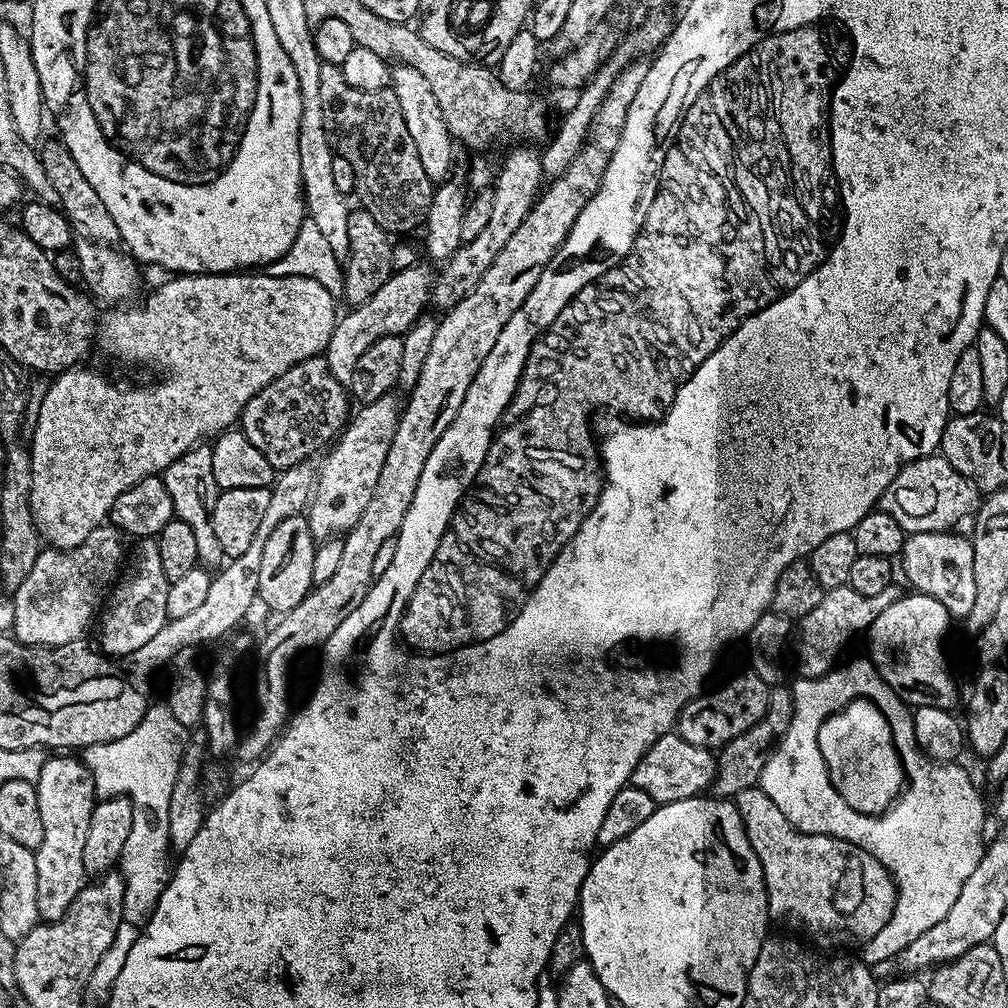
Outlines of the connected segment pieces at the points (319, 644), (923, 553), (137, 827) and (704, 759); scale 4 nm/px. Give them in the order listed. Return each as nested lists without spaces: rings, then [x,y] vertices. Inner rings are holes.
[[[647,59],[633,60],[625,66],[622,74],[618,74],[614,86],[610,86],[606,98],[602,98],[602,106],[598,106],[598,114],[574,162],[570,162],[563,174],[549,183],[552,185],[548,189],[545,187],[539,193],[522,226],[518,226],[510,242],[498,250],[498,258],[494,258],[490,270],[482,274],[478,286],[474,286],[462,302],[439,317],[434,343],[430,345],[422,374],[418,374],[418,382],[403,401],[400,421],[396,423],[394,438],[390,438],[390,450],[386,450],[386,462],[382,462],[374,494],[370,494],[370,503],[366,510],[362,510],[362,518],[358,518],[358,522],[354,522],[352,529],[343,537],[342,558],[336,573],[329,581],[315,585],[306,598],[294,606],[294,610],[283,613],[281,620],[284,621],[272,632],[273,638],[280,641],[265,658],[264,681],[256,688],[260,713],[252,729],[238,740],[238,753],[242,759],[259,761],[276,743],[294,708],[291,700],[292,671],[296,663],[311,648],[323,649],[330,634],[342,626],[350,610],[358,607],[372,588],[374,558],[382,542],[393,539],[399,532],[406,510],[410,510],[410,502],[414,502],[414,490],[418,490],[418,478],[422,478],[422,469],[426,467],[426,458],[430,458],[430,450],[434,450],[438,438],[442,438],[450,422],[454,422],[462,402],[466,402],[466,390],[470,390],[478,370],[482,370],[486,354],[494,350],[498,334],[502,334],[506,322],[510,322],[522,302],[526,302],[530,290],[534,290],[538,278],[542,278],[542,270],[546,270],[550,258],[570,234],[578,214],[582,214],[586,202],[590,202],[590,198],[594,198],[600,189],[612,152],[622,138],[622,126],[626,126],[626,114],[630,114],[634,94],[638,94],[638,86],[646,82],[648,66]]]
[[[955,531],[947,532],[914,532],[904,537],[904,549],[899,559],[904,560],[904,576],[913,584],[915,591],[921,596],[929,596],[942,606],[946,606],[949,617],[968,616],[976,608],[978,597],[974,586],[974,546],[967,535],[955,536]]]
[[[137,719],[130,728],[121,731],[115,737],[117,740],[108,738],[104,745],[94,745],[92,748],[83,749],[82,752],[84,765],[90,770],[92,782],[96,787],[95,795],[100,798],[126,798],[134,810],[134,818],[130,826],[130,838],[126,838],[126,846],[122,846],[118,871],[124,880],[123,923],[137,926],[147,924],[148,919],[152,917],[153,910],[156,909],[158,898],[168,885],[170,875],[170,860],[168,864],[168,854],[170,855],[170,794],[184,752],[180,744],[176,744],[176,748],[168,748],[168,744],[164,744],[164,736],[152,736],[152,732],[148,732],[148,736],[140,736],[140,732],[144,732],[144,724],[141,719]]]
[[[669,730],[664,736],[659,736],[642,754],[637,764],[632,765],[631,787],[638,790],[646,790],[650,798],[659,806],[678,802],[686,798],[707,793],[712,785],[712,779],[716,777],[716,756],[702,746],[690,746],[675,731]]]

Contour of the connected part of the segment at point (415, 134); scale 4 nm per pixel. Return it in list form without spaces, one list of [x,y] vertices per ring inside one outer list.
[[[405,64],[392,68],[391,90],[397,95],[398,104],[402,108],[403,119],[410,135],[414,138],[415,149],[418,150],[419,161],[426,170],[426,177],[433,182],[443,182],[448,179],[452,170],[452,153],[454,141],[448,132],[446,118],[442,118],[442,110],[434,98],[434,90],[430,90],[426,78]]]

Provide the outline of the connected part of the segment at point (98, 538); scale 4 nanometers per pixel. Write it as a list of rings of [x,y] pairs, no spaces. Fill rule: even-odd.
[[[101,526],[95,528],[90,538],[78,546],[48,546],[40,551],[30,574],[11,597],[14,618],[10,632],[17,642],[53,648],[81,639],[91,624],[93,627],[106,593],[118,579],[125,559],[123,542],[125,543],[119,528]]]

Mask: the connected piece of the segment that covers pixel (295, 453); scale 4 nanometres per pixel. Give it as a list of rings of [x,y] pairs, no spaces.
[[[318,355],[306,362],[290,366],[286,374],[274,378],[274,382],[258,390],[258,394],[254,394],[254,398],[250,398],[250,402],[246,402],[246,406],[240,411],[238,428],[246,434],[246,438],[250,438],[251,444],[266,457],[266,462],[270,462],[272,468],[293,468],[311,461],[312,455],[319,448],[327,449],[339,437],[350,419],[348,404],[350,405],[350,396],[345,385],[338,382],[338,378],[330,370],[327,359],[323,355]]]

